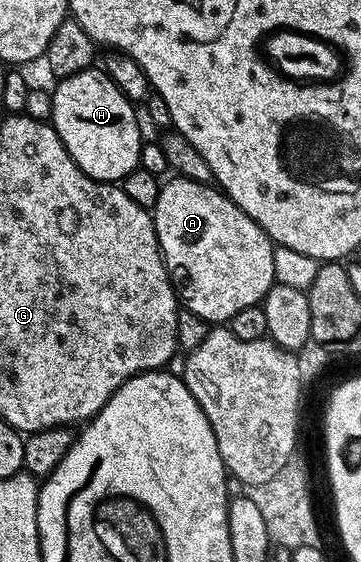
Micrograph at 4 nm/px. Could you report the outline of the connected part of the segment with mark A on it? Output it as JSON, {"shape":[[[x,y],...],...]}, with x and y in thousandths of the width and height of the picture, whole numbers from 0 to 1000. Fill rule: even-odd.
{"shape":[[[476,313],[476,322],[454,320],[440,333],[440,352],[424,374],[424,391],[429,395],[429,416],[440,427],[440,445],[452,448],[452,464],[463,472],[463,488],[474,491],[474,498],[490,516],[490,527],[501,537],[504,548],[532,557],[535,562],[554,564],[571,575],[629,575],[640,566],[668,555],[673,548],[715,544],[726,537],[729,528],[751,516],[753,507],[765,505],[759,486],[759,454],[765,438],[742,422],[709,393],[690,390],[690,383],[679,383],[679,375],[668,375],[668,368],[657,368],[657,361],[645,361],[626,343],[609,340],[593,327],[562,327],[546,322],[529,322],[518,315]]]}

